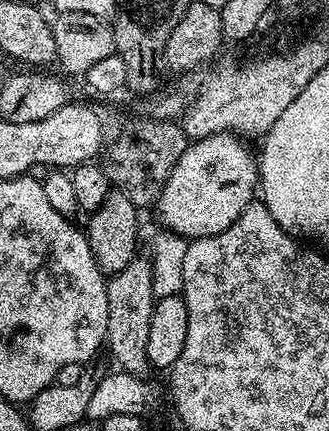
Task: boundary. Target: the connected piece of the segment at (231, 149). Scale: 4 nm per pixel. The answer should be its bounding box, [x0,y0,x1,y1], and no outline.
[156,134,260,240]

